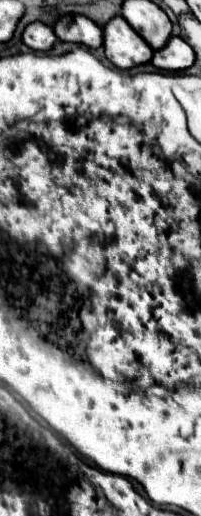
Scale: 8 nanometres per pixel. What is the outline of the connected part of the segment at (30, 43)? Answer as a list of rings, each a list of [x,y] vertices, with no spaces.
[[[39,21],[29,23],[23,33],[23,43],[33,51],[49,51],[49,49],[53,49],[55,41],[57,41],[57,37],[55,37],[53,29]]]

